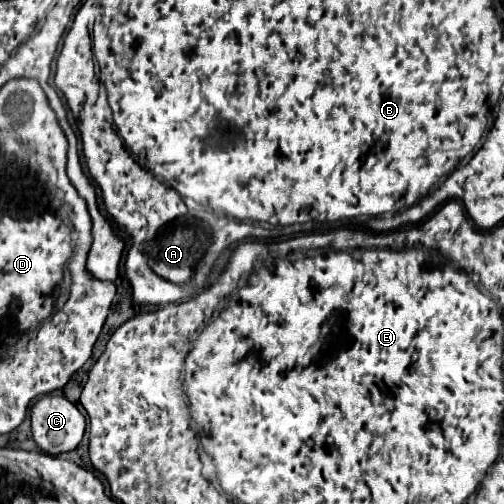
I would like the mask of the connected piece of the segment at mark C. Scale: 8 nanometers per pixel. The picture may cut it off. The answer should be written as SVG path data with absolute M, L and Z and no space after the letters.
M43 396L31 408L33 440L51 456L71 452L79 446L85 432L85 418L63 396Z

